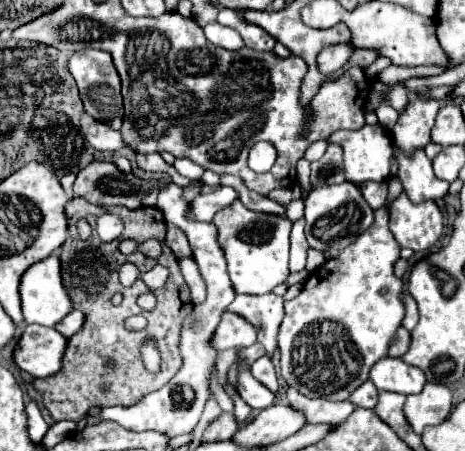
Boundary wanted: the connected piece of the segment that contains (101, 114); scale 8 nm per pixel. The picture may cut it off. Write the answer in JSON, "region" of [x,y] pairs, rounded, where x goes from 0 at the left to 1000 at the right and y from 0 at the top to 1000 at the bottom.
{"region":[[[168,111],[146,129],[146,155],[159,169],[172,217],[181,226],[181,244],[211,271],[224,271],[241,279],[245,288],[258,288],[262,279],[262,208],[258,208],[258,169],[241,142],[241,124],[219,111]]]}

